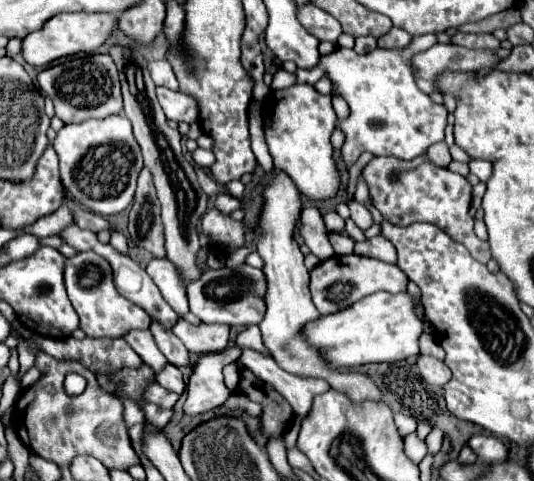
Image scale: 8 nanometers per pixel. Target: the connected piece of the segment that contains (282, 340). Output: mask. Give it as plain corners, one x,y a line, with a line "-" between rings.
274,170
272,176
274,176
274,180
270,182
270,186
264,192
266,202
264,202
264,210
262,210
262,218
260,218
260,228
264,232
258,240
258,254
266,262
264,276
266,276
266,284
268,284
266,316
260,322
264,346
268,348
270,356
276,360
276,364
280,368
284,368
286,372
292,372
302,378
322,378
330,384
332,390
342,392
354,404
362,404
366,400
382,402
382,392
370,376
356,372
356,370
340,372
338,368
330,366
326,362
326,358
320,354
320,350
310,346
302,336
302,328
308,322
314,322
320,318
318,310
314,308
312,298
310,298
310,290
308,290
310,274
308,274
308,268
304,266
304,256
302,256
296,240
292,238
294,222
300,216
302,202
298,196
298,188
294,188
294,182
282,170

